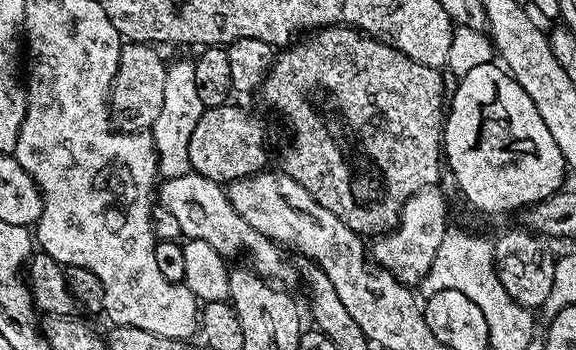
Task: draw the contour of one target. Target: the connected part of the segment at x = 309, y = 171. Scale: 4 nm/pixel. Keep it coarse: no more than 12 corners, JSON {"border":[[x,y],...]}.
{"border":[[354,27],[282,48],[281,170],[360,237],[438,184],[443,74]]}

